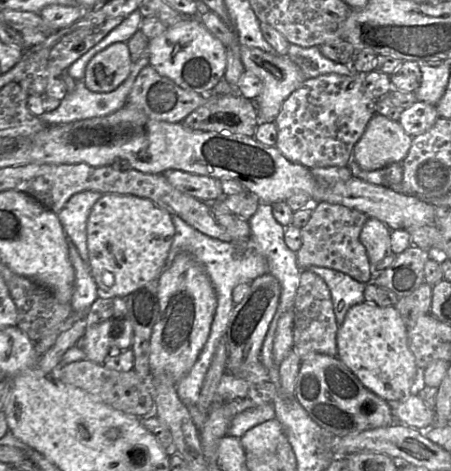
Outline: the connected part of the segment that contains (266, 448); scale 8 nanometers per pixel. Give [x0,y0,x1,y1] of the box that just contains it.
[240,418,283,455]

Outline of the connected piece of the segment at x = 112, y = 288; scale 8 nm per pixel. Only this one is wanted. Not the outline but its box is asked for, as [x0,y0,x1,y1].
[87,194,175,298]

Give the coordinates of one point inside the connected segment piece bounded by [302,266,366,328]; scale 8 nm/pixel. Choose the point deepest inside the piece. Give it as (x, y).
(346, 292)

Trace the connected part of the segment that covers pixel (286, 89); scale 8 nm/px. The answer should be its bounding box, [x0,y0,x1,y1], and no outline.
[240,45,308,122]

